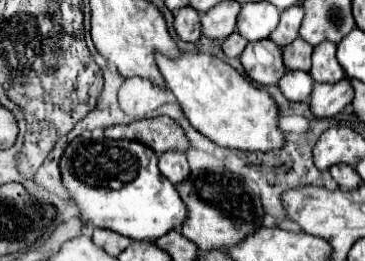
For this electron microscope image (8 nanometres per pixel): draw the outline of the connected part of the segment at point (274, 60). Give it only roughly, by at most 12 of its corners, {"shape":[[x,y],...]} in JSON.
{"shape":[[271,39],[249,43],[241,63],[257,85],[285,75],[283,51]]}

